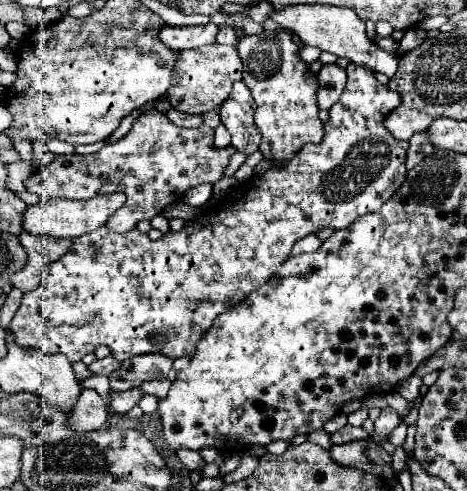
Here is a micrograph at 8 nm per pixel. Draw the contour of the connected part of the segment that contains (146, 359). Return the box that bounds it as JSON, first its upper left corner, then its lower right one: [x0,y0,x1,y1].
[111,354,173,392]

